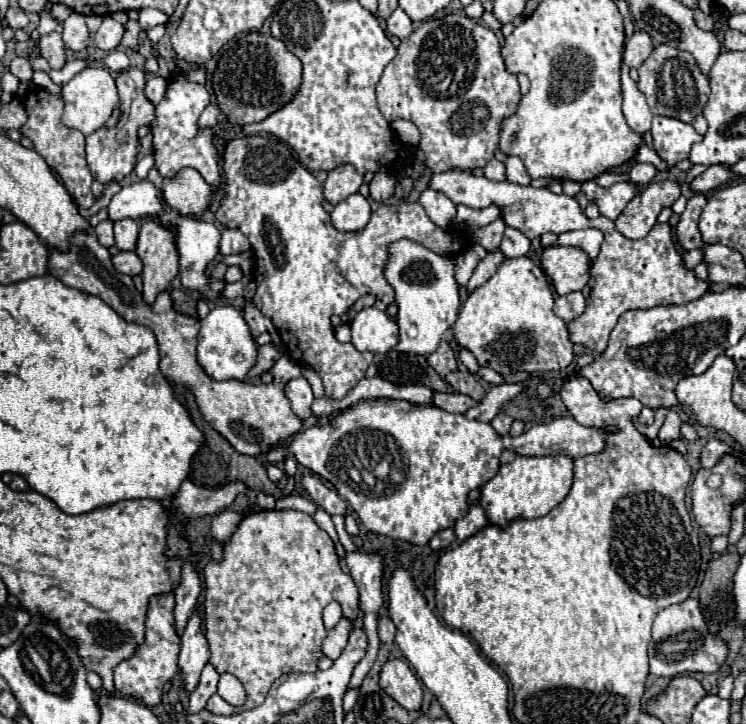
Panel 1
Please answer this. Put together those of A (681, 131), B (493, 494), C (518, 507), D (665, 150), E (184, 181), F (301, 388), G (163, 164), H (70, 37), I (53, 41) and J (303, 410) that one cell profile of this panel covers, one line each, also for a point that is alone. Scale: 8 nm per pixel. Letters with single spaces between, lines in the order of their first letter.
A D
B C
E
F J
G
H
I

